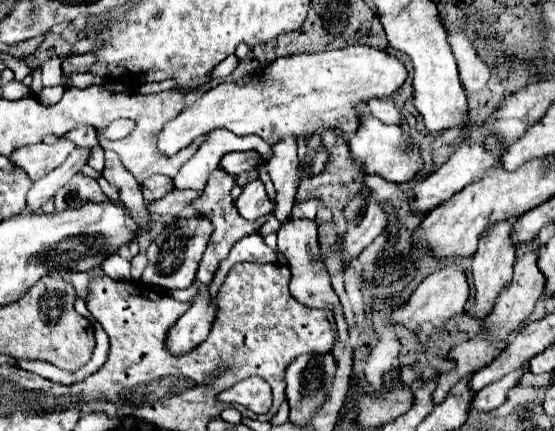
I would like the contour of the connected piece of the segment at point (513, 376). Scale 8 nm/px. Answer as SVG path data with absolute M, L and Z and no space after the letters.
M518 369L518 371L514 371L514 373L508 373L508 375L502 377L500 381L496 381L496 383L484 387L482 391L478 391L478 393L474 395L474 403L470 403L470 413L472 413L472 411L482 411L482 413L486 413L486 411L492 411L492 409L496 409L498 405L502 405L502 403L506 401L508 389L516 387L516 383L518 383L520 377L522 377L522 369Z

